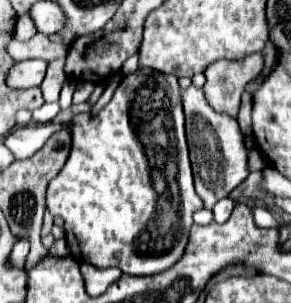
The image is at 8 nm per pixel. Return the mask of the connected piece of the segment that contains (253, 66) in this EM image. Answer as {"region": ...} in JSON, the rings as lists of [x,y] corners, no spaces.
{"region":[[[251,54],[237,62],[215,60],[213,64],[209,64],[209,68],[205,70],[207,82],[203,86],[209,104],[217,112],[225,112],[237,118],[245,86],[261,72],[261,68],[263,68],[261,54]]]}

